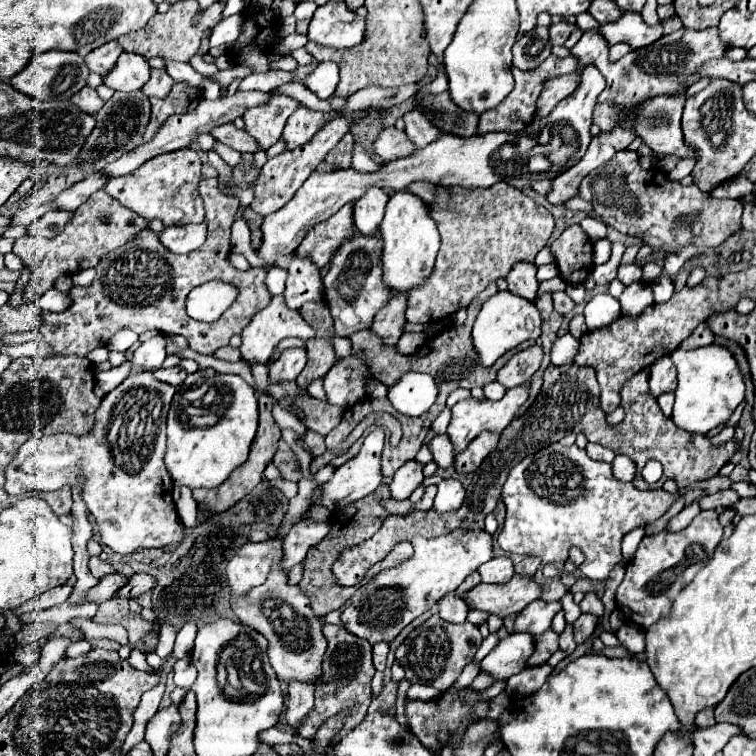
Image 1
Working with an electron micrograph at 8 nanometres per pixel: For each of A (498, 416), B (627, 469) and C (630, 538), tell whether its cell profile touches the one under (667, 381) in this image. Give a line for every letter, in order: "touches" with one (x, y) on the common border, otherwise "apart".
A: apart
B: apart
C: apart

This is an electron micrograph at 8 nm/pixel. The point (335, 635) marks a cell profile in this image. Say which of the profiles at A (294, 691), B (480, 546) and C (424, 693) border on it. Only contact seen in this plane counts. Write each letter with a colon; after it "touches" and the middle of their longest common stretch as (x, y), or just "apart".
A: touches (309, 711)
B: touches (349, 632)
C: apart

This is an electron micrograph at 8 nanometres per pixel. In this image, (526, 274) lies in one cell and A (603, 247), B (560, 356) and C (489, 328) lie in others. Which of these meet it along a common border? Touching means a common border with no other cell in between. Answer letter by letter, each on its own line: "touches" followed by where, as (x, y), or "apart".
A: apart
B: apart
C: touches (521, 295)

